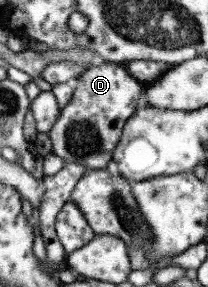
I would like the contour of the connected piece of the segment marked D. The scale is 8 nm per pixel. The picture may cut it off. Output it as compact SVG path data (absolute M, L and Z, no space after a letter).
M97 60L76 79L69 101L47 133L52 153L85 169L106 169L123 126L140 103L143 84L131 78L124 64Z

